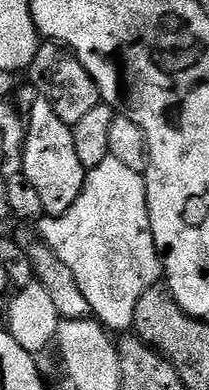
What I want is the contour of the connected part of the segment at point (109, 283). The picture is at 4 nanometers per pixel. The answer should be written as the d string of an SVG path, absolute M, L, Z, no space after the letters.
M112 159L99 163L99 167L88 170L83 191L79 199L75 199L75 207L71 207L67 215L45 217L40 222L39 228L49 233L50 242L65 241L63 260L71 269L71 275L75 275L81 290L87 295L87 303L91 303L92 316L104 325L106 330L132 330L135 306L139 303L139 299L146 289L154 288L163 277L161 256L157 254L155 239L149 226L144 176Z

